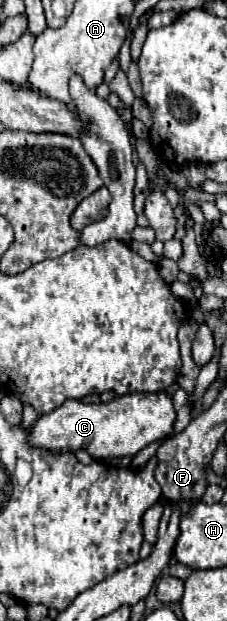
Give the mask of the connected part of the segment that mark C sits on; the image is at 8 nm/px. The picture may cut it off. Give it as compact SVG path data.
M127 393L109 403L87 405L77 399L67 399L59 409L41 415L29 433L33 447L49 451L77 451L85 449L95 461L109 461L115 457L135 457L143 447L163 441L173 435L175 425L173 397L159 393Z

